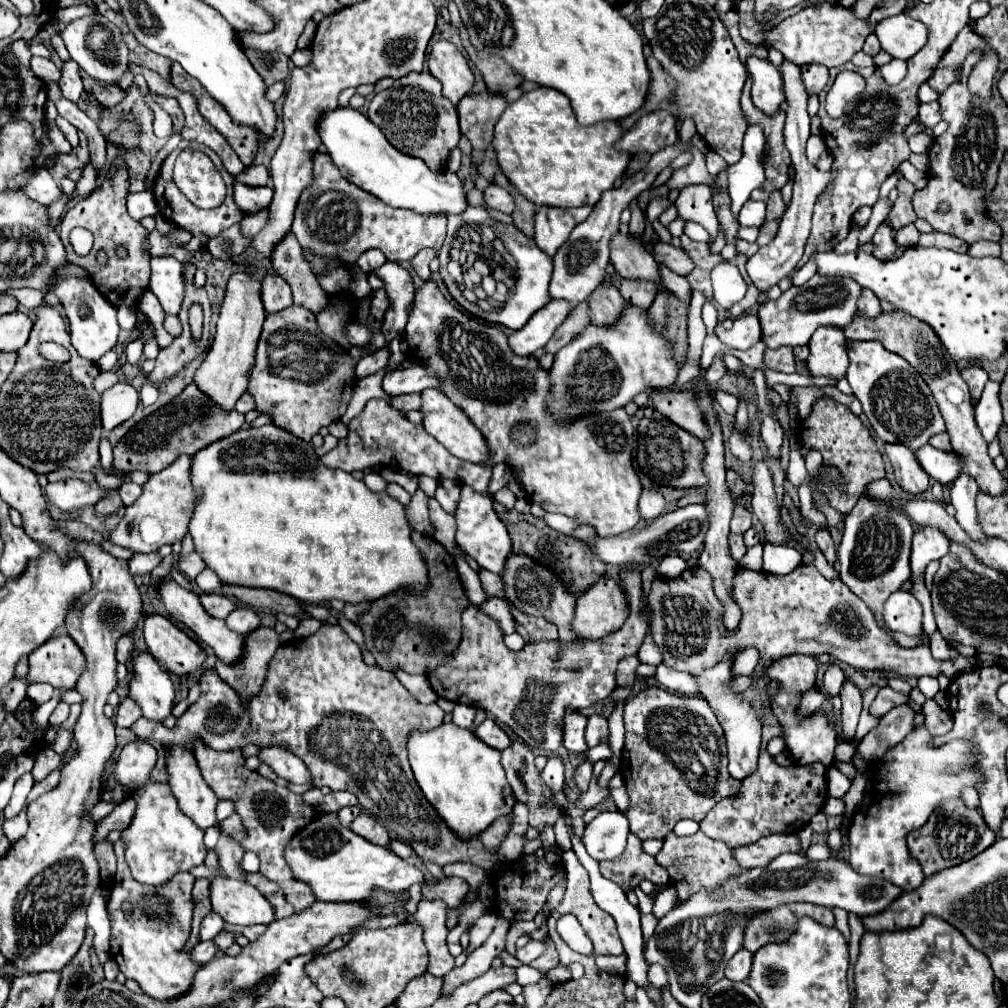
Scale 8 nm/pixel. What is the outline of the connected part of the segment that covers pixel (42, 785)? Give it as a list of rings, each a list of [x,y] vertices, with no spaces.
[[[59,770],[51,772],[51,774],[49,774],[45,780],[41,780],[41,782],[35,782],[35,786],[33,786],[33,790],[31,790],[31,794],[29,794],[27,802],[33,802],[33,800],[35,800],[35,798],[39,798],[41,794],[45,794],[45,792],[53,790],[57,782],[59,782]]]

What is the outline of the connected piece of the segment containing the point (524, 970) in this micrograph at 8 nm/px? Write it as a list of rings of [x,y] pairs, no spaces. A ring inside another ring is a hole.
[[[517,966],[515,968],[515,982],[521,984],[521,986],[533,984],[533,982],[537,982],[541,978],[545,978],[545,974],[535,970],[535,968],[531,968],[531,966]]]

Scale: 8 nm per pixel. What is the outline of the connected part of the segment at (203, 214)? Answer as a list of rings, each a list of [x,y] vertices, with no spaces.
[[[183,140],[183,142],[165,158],[165,162],[161,164],[161,170],[159,170],[157,178],[155,178],[153,194],[155,194],[155,202],[157,202],[157,206],[159,206],[159,212],[161,212],[169,222],[173,222],[175,226],[179,226],[179,228],[183,228],[183,230],[187,230],[187,232],[191,232],[191,234],[207,232],[209,236],[217,236],[217,234],[221,234],[223,230],[227,230],[229,226],[241,222],[241,220],[243,220],[243,212],[239,210],[239,206],[237,206],[235,200],[233,200],[233,178],[231,178],[229,172],[223,168],[223,164],[219,164],[217,168],[219,168],[219,172],[221,172],[221,176],[223,176],[223,180],[225,180],[225,184],[227,184],[227,198],[225,198],[225,202],[223,202],[219,208],[213,208],[213,210],[201,210],[201,208],[195,208],[191,202],[187,202],[187,198],[179,192],[179,188],[175,186],[175,182],[173,182],[173,178],[171,178],[171,174],[173,174],[173,162],[175,162],[177,154],[181,152],[181,148],[195,148],[195,144],[187,144],[187,142]]]

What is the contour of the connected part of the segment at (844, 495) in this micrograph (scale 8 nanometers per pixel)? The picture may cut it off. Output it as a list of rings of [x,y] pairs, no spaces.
[[[823,396],[815,400],[811,414],[797,424],[797,436],[803,456],[807,456],[809,450],[819,450],[823,456],[823,464],[835,466],[839,468],[839,472],[843,472],[845,488],[823,488],[823,484],[815,480],[815,490],[825,494],[829,504],[841,514],[849,514],[853,510],[853,506],[859,500],[859,494],[871,480],[885,478],[885,464],[869,428],[865,428],[863,422],[847,406],[835,402],[833,398]]]

